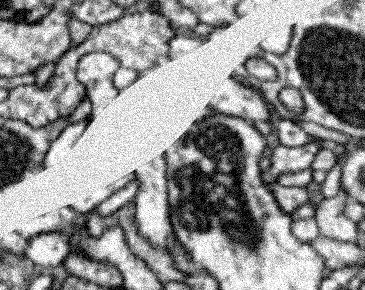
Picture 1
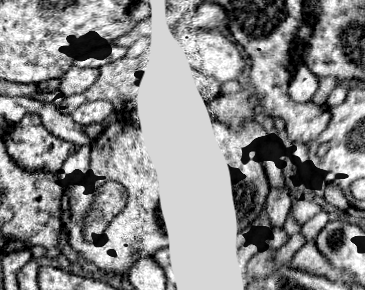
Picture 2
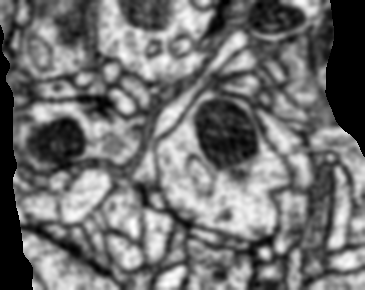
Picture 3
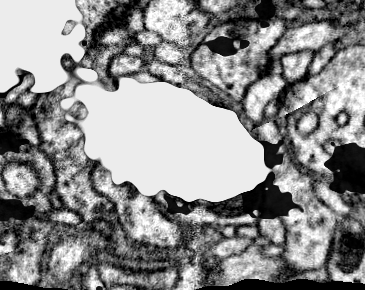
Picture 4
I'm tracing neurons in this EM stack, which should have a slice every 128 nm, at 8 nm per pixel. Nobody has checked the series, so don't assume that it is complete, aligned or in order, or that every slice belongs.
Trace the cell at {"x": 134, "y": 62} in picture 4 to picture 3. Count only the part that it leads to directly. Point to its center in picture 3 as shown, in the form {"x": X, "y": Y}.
{"x": 128, "y": 254}

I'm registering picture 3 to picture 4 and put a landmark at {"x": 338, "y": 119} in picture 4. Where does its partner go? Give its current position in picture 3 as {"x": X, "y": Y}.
{"x": 155, "y": 51}

